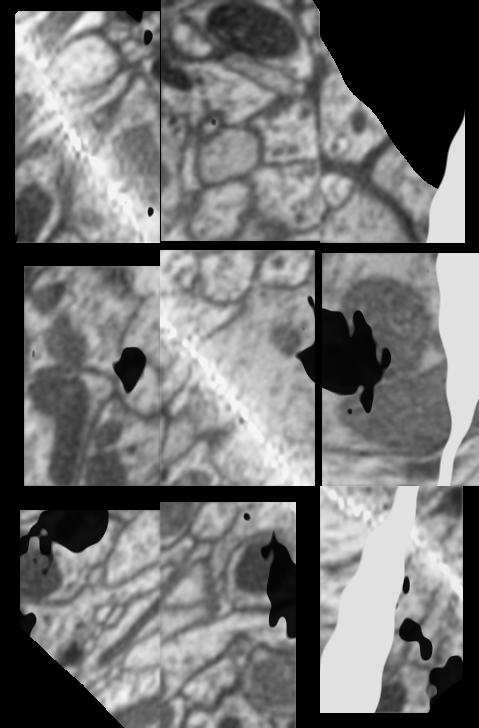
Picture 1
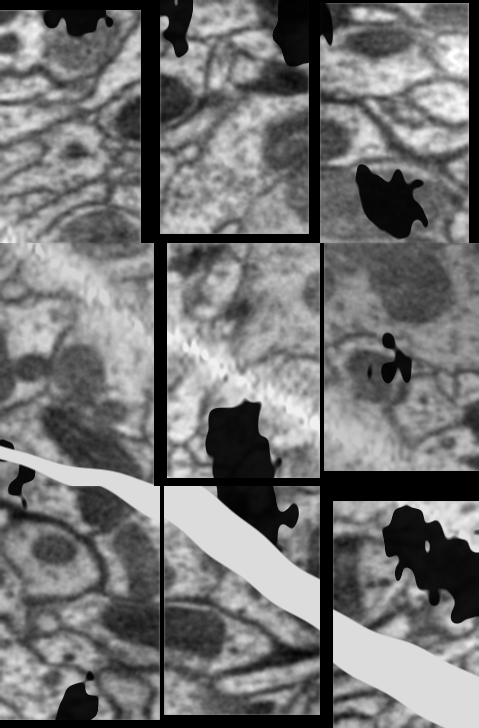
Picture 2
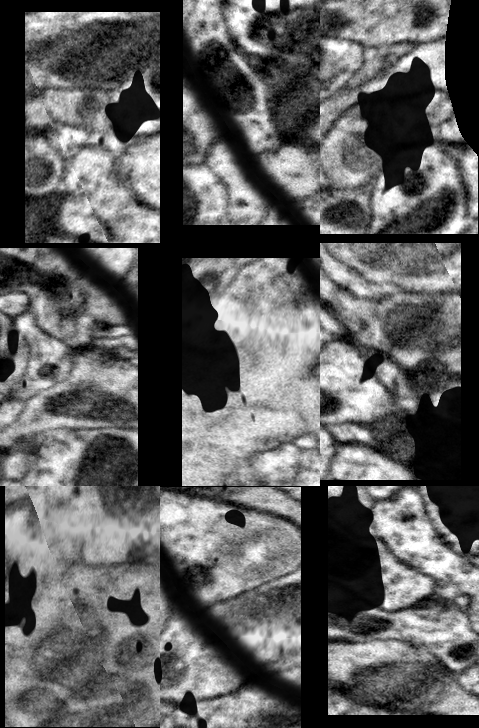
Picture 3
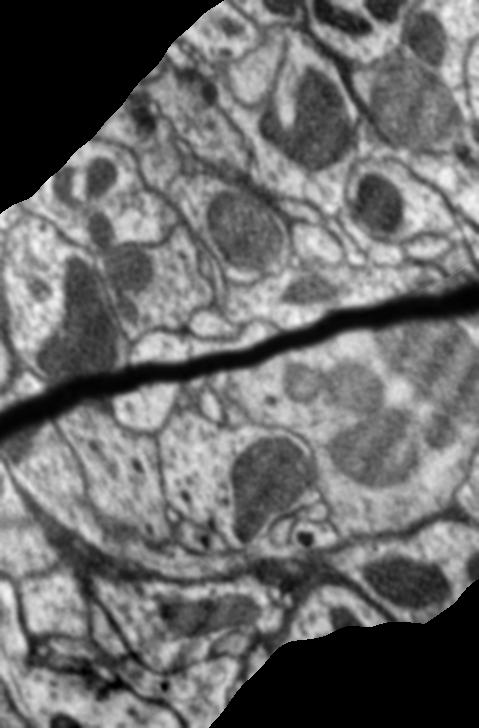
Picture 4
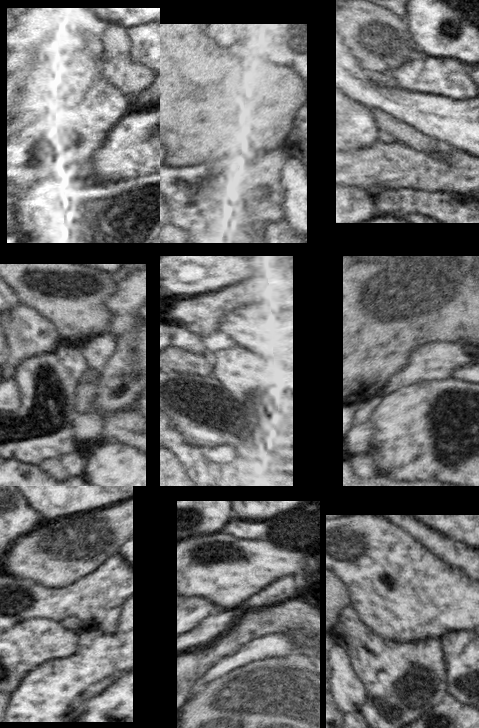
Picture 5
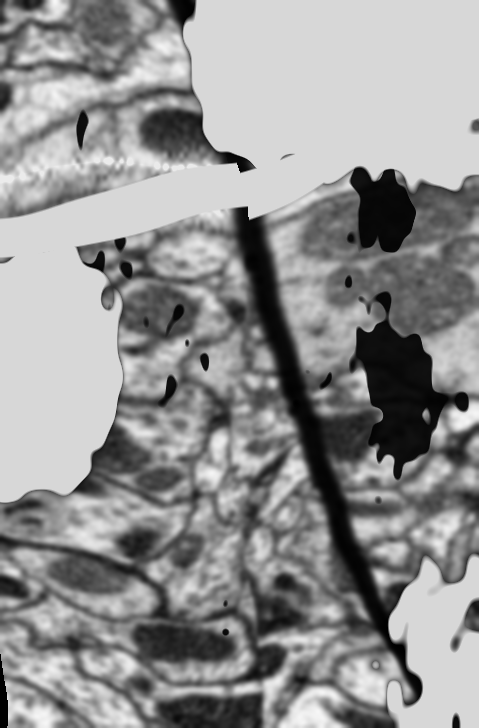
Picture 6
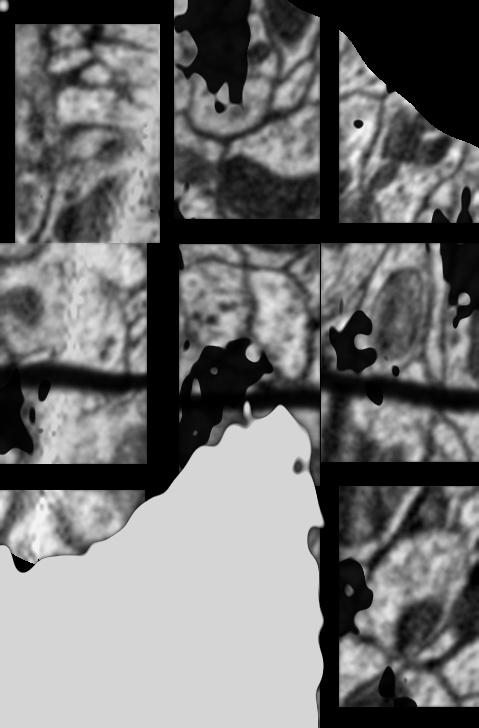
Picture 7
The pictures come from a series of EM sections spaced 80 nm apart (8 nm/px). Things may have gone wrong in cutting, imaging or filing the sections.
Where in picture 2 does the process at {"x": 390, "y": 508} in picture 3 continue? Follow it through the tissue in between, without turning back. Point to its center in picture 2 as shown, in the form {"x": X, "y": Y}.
{"x": 13, "y": 673}

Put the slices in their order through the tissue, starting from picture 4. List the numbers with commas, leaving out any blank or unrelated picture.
4, 7, 2, 1, 6, 5, 3

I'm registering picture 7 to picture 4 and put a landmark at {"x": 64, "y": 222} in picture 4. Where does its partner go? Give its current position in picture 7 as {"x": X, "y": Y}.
{"x": 385, "y": 142}

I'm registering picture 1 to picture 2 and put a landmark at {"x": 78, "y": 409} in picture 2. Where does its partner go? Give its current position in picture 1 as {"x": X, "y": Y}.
{"x": 87, "y": 464}

